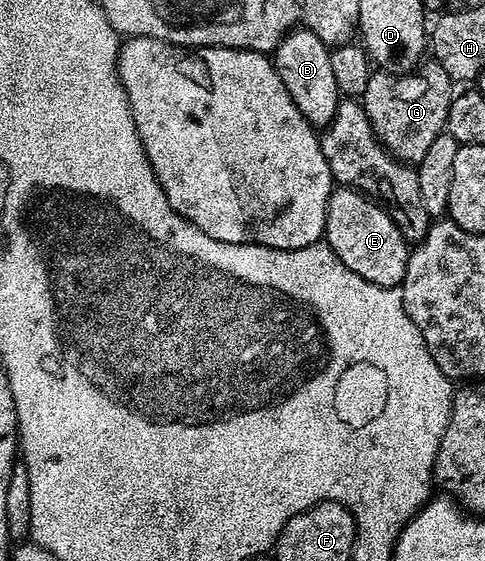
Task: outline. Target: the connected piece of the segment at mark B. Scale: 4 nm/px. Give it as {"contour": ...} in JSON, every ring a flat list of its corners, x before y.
{"contour":[[297,27,285,33,280,40,280,46,274,54,274,64,280,70,286,91,290,91,290,99,294,99,294,107,302,111,313,127,327,127,342,100,338,83,334,83,334,70,330,68,329,46,324,45,314,31]]}

